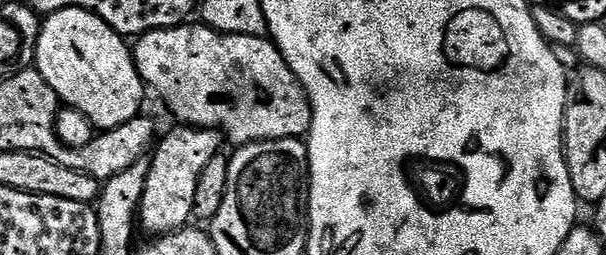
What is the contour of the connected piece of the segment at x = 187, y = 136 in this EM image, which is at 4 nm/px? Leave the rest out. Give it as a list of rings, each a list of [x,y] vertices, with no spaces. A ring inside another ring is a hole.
[[[177,126],[162,140],[160,137],[151,156],[149,177],[145,179],[145,193],[139,209],[139,224],[144,231],[146,228],[153,232],[149,234],[172,234],[190,223],[199,174],[203,174],[203,166],[218,155],[220,144],[223,144],[222,137],[211,128]]]

